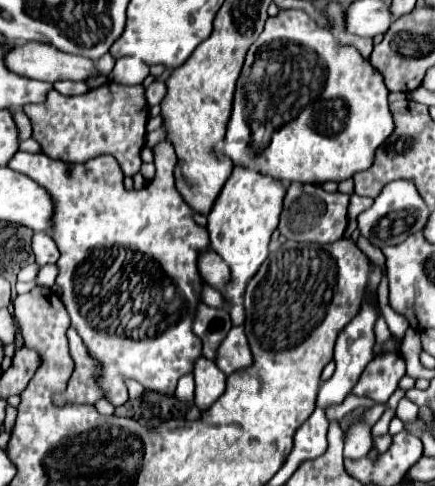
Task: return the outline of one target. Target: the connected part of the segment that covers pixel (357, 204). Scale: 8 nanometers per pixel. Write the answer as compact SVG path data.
M351 195L351 203L349 203L349 231L347 231L347 237L351 235L351 231L355 229L355 221L359 217L359 213L363 213L365 209L369 209L373 205L373 199L369 197L359 197L359 195Z

